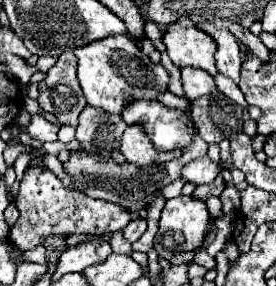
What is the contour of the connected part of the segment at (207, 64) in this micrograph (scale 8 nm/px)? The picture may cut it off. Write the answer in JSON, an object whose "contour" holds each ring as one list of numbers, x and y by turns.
{"contour":[[177,22,169,24,163,34,163,44,167,46,167,54,175,66,201,68,211,76,217,74,213,58,217,44,213,44,213,38,199,28,183,28]]}

